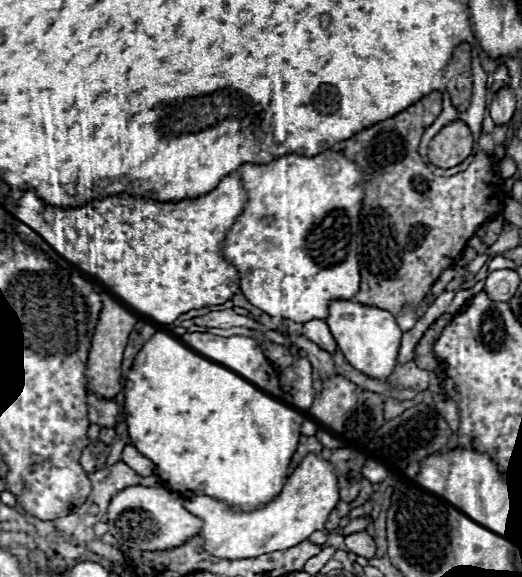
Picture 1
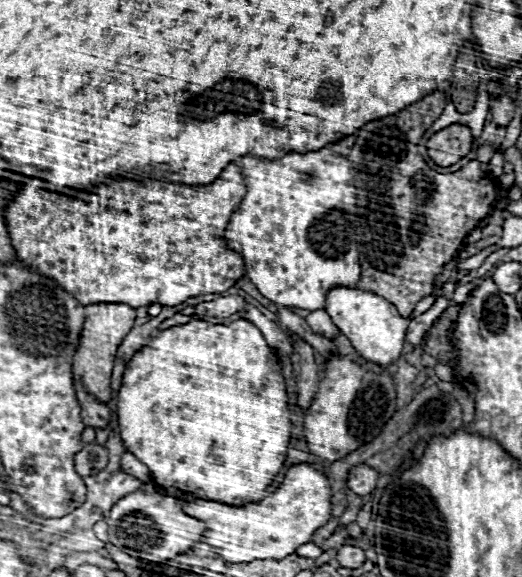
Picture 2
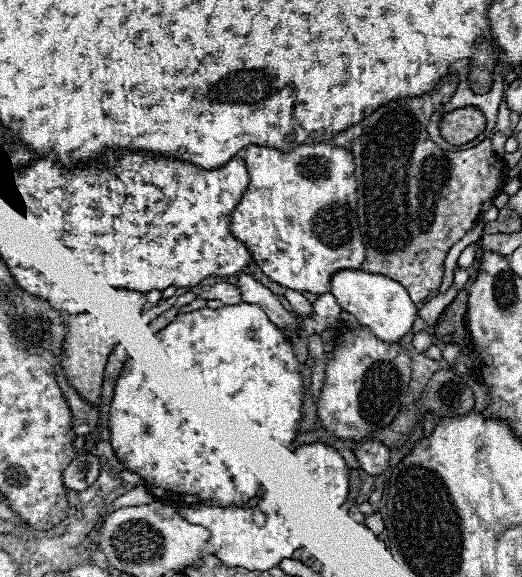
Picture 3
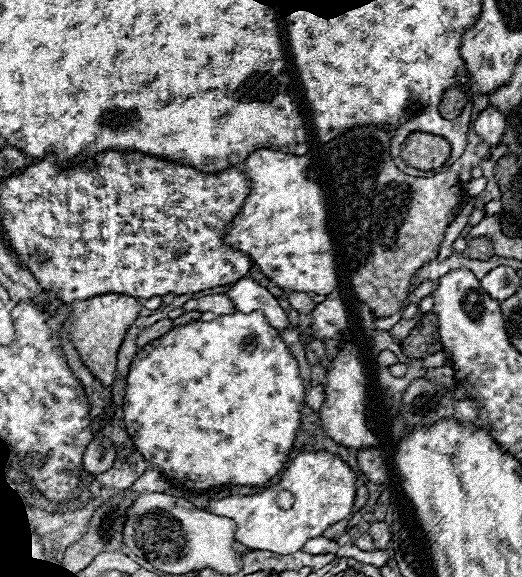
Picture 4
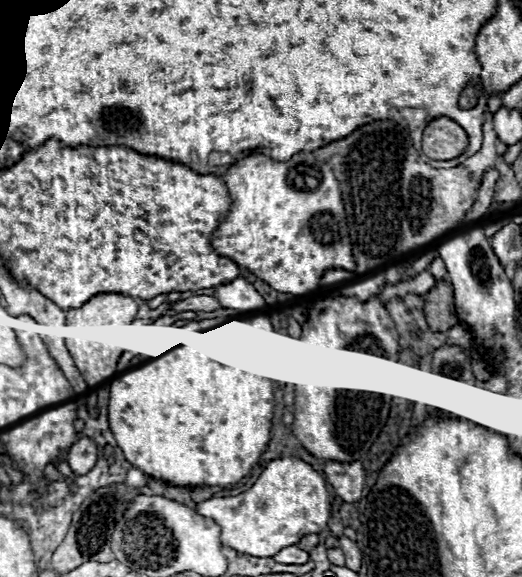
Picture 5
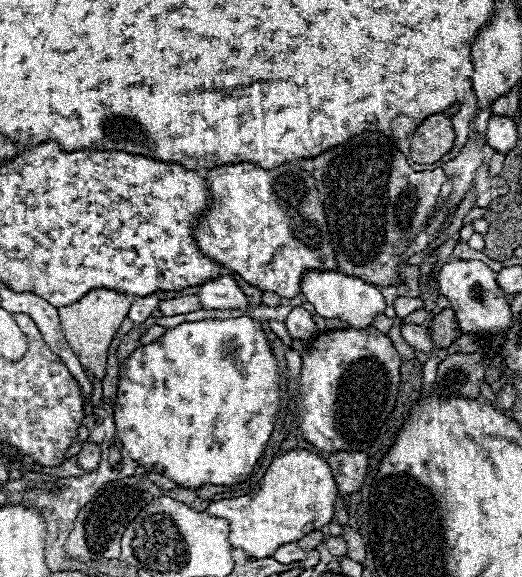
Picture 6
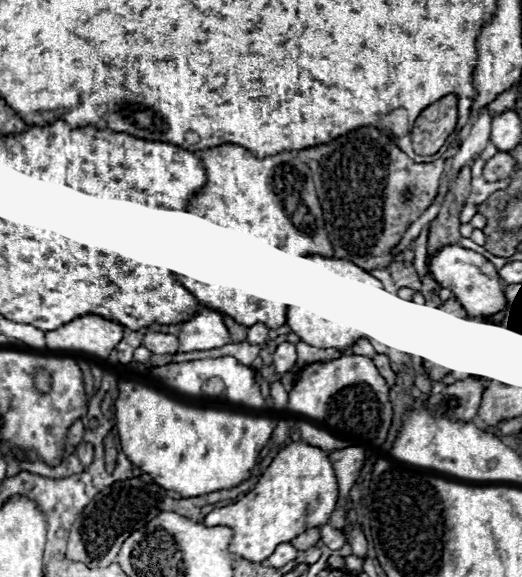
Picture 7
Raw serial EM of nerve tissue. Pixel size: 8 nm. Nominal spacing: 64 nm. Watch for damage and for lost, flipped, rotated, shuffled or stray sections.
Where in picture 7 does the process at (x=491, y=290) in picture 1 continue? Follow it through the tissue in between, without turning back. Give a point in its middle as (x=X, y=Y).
(x=513, y=273)

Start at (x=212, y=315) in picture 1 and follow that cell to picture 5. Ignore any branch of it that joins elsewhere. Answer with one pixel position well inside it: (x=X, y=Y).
(x=202, y=303)

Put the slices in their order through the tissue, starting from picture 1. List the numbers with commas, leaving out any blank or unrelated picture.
1, 2, 3, 4, 5, 6, 7

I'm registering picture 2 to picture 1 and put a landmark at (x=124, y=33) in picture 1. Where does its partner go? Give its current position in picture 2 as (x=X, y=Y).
(x=128, y=27)

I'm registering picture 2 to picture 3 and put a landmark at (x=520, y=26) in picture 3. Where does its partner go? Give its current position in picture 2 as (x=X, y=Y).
(x=504, y=45)

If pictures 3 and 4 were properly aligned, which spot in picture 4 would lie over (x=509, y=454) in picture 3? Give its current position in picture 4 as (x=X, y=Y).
(x=484, y=471)

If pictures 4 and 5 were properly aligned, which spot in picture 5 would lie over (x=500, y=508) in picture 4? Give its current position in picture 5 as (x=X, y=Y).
(x=508, y=526)

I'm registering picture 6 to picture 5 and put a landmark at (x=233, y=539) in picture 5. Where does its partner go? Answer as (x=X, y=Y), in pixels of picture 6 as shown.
(x=238, y=542)

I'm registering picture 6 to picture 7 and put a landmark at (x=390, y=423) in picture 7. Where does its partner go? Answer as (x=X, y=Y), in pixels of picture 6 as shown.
(x=399, y=391)

